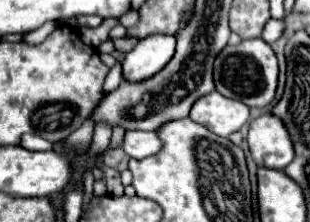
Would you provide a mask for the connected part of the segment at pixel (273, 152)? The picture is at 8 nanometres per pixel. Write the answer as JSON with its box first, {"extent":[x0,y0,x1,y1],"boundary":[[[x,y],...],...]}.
{"extent":[246,114,294,170],"boundary":[[[264,114],[252,120],[246,140],[250,154],[258,166],[284,170],[294,158],[288,132],[280,118],[276,118],[274,114]]]}

